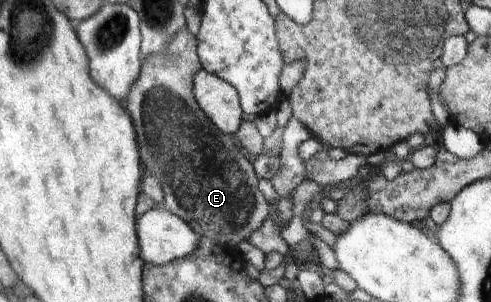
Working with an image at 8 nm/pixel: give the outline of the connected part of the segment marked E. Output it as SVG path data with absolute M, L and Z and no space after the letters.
M180 30L170 40L164 54L152 54L142 61L138 80L130 86L126 96L126 108L132 116L136 144L144 172L152 174L162 188L162 207L179 216L201 238L235 246L246 240L267 219L268 203L258 187L258 178L245 151L234 142L231 135L222 132L196 102L193 93L194 74L201 69L197 54L197 38L186 30Z

